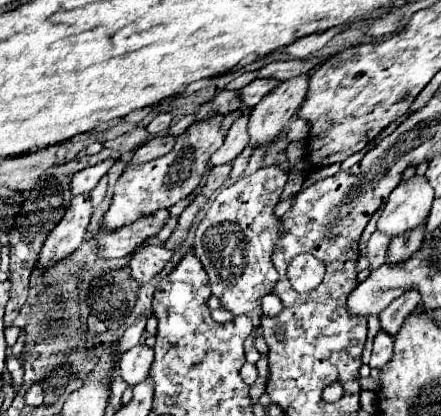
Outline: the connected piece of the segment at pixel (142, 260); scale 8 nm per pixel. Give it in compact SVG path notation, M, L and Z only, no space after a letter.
M161 245L141 247L129 265L133 279L141 285L149 283L157 273L161 273L165 269L165 265L171 261L171 257L173 257L173 253L167 247L161 247Z

